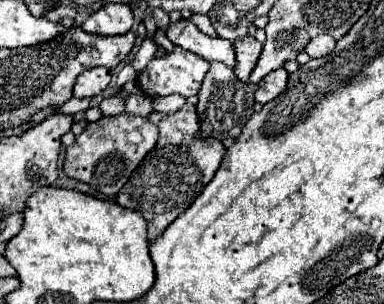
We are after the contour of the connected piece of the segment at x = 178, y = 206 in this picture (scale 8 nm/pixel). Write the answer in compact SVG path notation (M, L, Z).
M184 105L178 113L152 113L148 117L160 129L156 147L142 159L128 183L116 195L116 203L134 211L140 211L148 221L148 241L154 241L182 211L186 211L194 199L214 177L220 161L226 153L222 141L214 137L198 137L200 121L194 105Z

